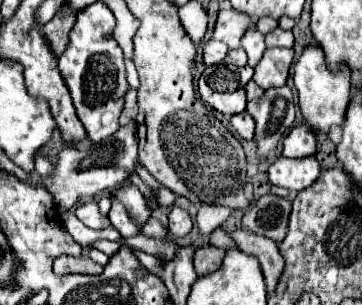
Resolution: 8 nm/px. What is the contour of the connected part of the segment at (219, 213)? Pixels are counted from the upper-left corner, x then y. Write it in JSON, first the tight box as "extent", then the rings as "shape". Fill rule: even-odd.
{"extent":[197,204,231,234],"shape":[[[203,204],[197,212],[197,224],[199,224],[199,234],[211,234],[215,228],[219,228],[227,218],[231,210],[225,206],[207,206]]]}

